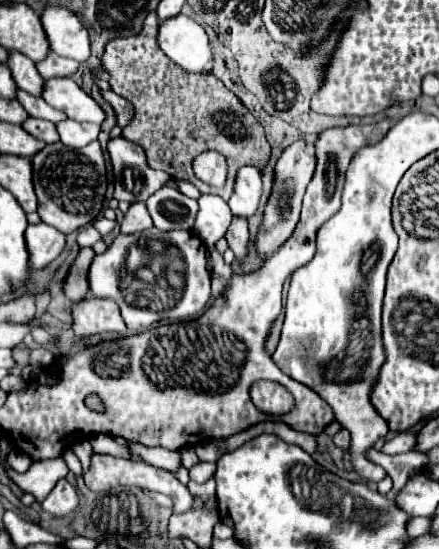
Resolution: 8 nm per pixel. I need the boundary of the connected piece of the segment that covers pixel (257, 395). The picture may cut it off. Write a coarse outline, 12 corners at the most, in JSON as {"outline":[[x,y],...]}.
{"outline":[[256,381],[256,409],[280,417],[294,409],[292,395],[274,381]]}

